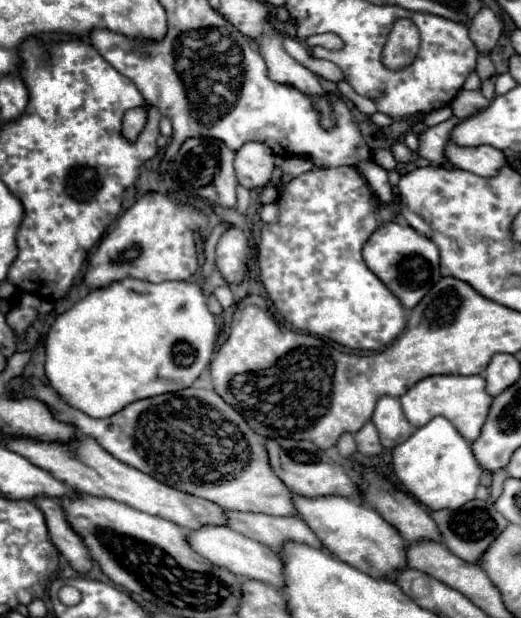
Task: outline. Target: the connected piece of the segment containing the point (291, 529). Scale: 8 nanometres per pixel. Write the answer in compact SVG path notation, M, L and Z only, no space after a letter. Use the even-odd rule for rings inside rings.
M226 510L226 516L228 516L228 528L256 542L262 542L272 550L280 548L286 540L322 548L320 540L312 536L308 524L304 524L304 520L300 520L298 516L268 516L260 512L236 512L236 510Z

